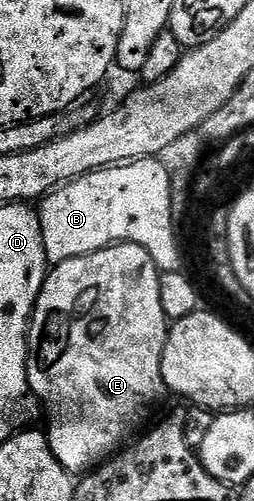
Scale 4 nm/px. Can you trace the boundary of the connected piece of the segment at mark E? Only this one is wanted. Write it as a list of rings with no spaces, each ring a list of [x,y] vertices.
[[[118,242],[115,246],[106,246],[104,250],[52,265],[47,279],[43,282],[39,298],[35,302],[35,310],[31,314],[31,324],[27,327],[27,384],[30,393],[36,394],[47,409],[47,418],[51,423],[45,426],[45,433],[51,441],[51,451],[72,476],[86,475],[92,468],[98,467],[112,457],[132,437],[130,434],[142,424],[143,417],[151,410],[151,402],[158,400],[159,393],[164,393],[161,356],[167,343],[169,319],[161,306],[160,273],[153,256],[149,256],[149,252],[145,252],[143,246],[132,242]]]

